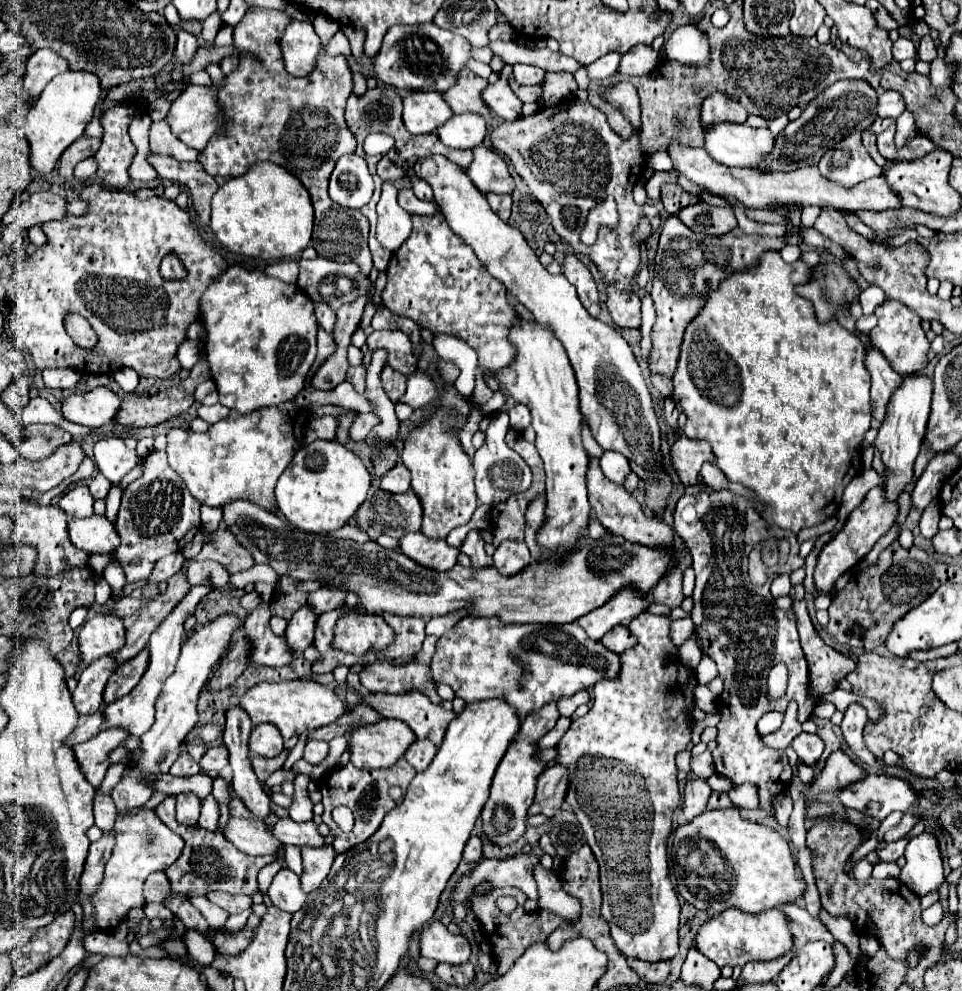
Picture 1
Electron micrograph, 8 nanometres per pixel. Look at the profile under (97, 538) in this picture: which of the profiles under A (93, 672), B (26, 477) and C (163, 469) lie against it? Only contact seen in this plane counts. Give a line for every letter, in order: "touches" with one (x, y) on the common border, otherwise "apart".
A: apart
B: apart
C: touches (116, 549)

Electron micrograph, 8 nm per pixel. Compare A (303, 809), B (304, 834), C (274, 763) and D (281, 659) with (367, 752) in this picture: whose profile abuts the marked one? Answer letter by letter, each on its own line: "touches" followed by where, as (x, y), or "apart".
A: apart
B: apart
C: apart
D: apart

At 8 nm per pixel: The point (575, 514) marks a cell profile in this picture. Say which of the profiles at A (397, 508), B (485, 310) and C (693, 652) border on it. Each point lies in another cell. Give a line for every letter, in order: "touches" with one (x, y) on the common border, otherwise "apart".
A: apart
B: touches (511, 345)
C: apart

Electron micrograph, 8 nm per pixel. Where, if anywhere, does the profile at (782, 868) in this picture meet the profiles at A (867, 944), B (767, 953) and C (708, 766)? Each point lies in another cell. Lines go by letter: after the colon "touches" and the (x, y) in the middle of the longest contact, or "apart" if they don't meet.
A: apart
B: touches (745, 910)
C: apart

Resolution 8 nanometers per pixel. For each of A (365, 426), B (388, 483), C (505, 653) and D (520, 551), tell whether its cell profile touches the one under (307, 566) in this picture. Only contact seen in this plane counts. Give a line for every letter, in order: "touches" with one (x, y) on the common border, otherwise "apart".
A: apart
B: apart
C: touches (520, 623)
D: touches (511, 574)

